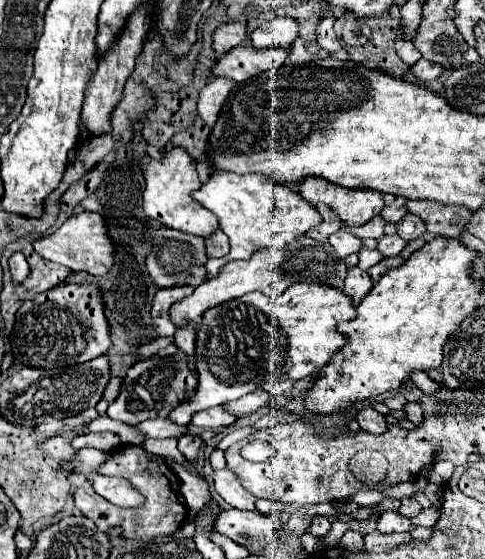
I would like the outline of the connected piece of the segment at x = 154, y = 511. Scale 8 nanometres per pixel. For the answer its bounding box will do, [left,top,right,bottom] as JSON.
[74,445,188,541]

